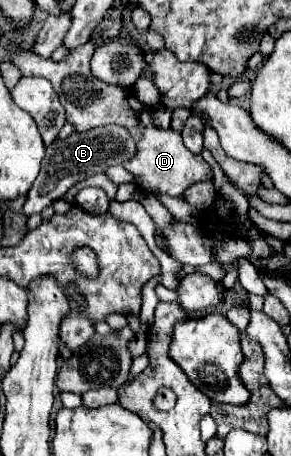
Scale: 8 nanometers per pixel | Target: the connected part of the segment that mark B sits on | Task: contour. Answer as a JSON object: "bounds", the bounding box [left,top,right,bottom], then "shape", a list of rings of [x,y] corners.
{"bounds":[21,125,137,217],"shape":[[[101,125],[95,129],[89,129],[85,133],[71,133],[65,139],[55,139],[43,157],[39,177],[35,179],[33,187],[27,193],[27,201],[21,209],[25,217],[31,217],[33,213],[41,213],[45,207],[53,205],[55,201],[63,199],[71,187],[75,187],[79,181],[93,177],[97,173],[105,173],[111,165],[123,165],[137,153],[137,145],[131,137],[131,133],[121,125]]]}

